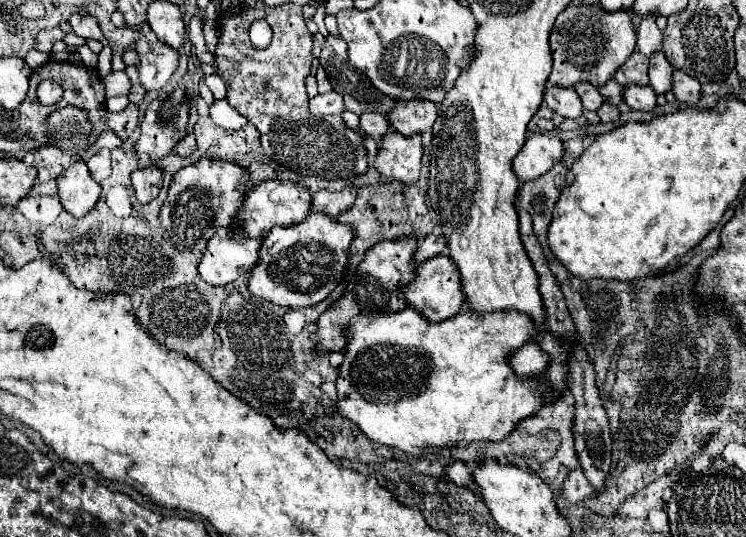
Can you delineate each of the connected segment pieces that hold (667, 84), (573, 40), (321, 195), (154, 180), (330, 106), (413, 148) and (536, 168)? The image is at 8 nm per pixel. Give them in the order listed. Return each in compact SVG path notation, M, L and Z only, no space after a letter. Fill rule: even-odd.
M656 53L652 59L650 59L650 87L658 93L658 95L664 95L672 89L672 65L666 61L666 57L662 53Z
M568 5L558 15L550 33L554 69L548 81L556 87L574 87L580 81L602 87L606 81L612 79L616 69L634 53L634 49L636 33L628 11L606 13L600 5Z
M350 189L344 191L318 191L312 197L312 209L330 217L338 217L342 211L346 211L354 203L354 193Z
M154 165L132 173L132 189L140 203L150 203L162 189L162 171Z
M336 91L316 95L310 99L310 113L320 117L320 115L340 115L344 111L344 103Z
M390 131L382 137L374 167L388 181L412 185L418 181L420 159L422 159L420 135L404 137L398 131Z
M536 133L528 137L520 153L512 161L512 171L520 183L534 181L550 171L562 157L562 141L552 133Z

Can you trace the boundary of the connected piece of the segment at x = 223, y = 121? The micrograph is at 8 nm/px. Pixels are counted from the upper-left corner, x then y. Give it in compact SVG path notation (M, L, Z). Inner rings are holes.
M226 99L216 101L210 107L210 117L216 125L220 125L224 129L244 129L248 125L248 119L244 115L240 115Z

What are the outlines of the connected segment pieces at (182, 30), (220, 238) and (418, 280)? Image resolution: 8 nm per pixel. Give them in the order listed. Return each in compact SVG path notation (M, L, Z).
M152 1L146 17L156 37L168 47L180 51L186 39L186 25L184 25L184 15L180 7L168 1Z
M220 229L208 241L198 265L200 277L210 285L228 285L238 279L242 283L258 259L262 239L246 239L236 229Z
M444 253L432 257L416 267L416 277L412 283L408 283L408 287L404 287L404 295L406 295L408 305L412 305L430 323L438 323L438 321L444 321L444 319L460 313L460 307L464 303L460 273L456 271L454 263Z

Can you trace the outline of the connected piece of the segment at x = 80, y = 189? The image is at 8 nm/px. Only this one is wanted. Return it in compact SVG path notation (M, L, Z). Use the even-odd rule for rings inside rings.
M76 161L58 177L58 195L62 207L80 219L96 205L100 185L92 179L86 163Z

